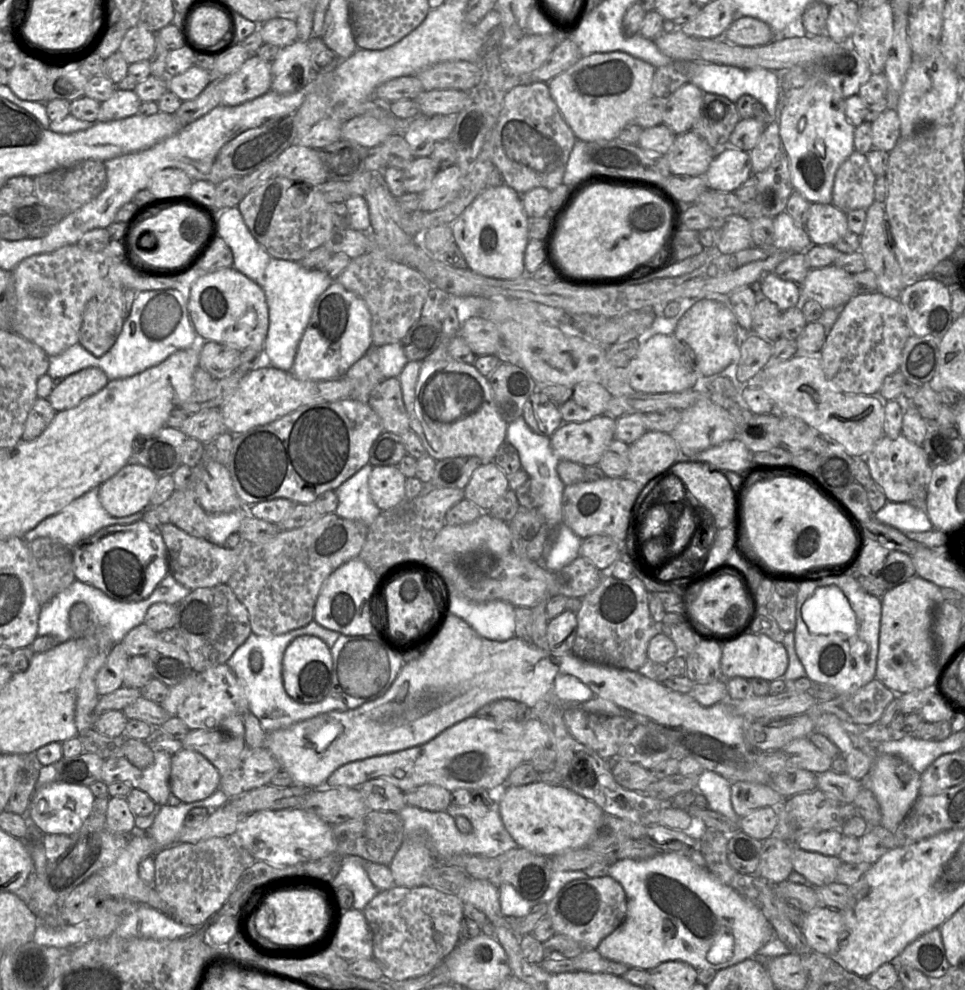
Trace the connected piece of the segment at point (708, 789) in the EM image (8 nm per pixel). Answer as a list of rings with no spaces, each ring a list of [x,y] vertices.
[[[704,769],[700,774],[697,789],[707,798],[709,809],[724,815],[735,824],[738,822],[740,817],[731,804],[731,781],[716,772]]]

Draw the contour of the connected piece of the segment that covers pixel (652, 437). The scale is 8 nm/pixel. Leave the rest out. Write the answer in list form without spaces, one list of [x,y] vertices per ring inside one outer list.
[[[647,431],[629,445],[629,466],[624,477],[646,485],[681,460],[688,458],[681,455],[670,433]]]

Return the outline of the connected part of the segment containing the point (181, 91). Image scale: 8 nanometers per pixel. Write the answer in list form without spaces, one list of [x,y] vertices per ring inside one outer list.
[[[193,65],[181,74],[168,77],[167,89],[186,101],[198,96],[210,82],[211,72]]]

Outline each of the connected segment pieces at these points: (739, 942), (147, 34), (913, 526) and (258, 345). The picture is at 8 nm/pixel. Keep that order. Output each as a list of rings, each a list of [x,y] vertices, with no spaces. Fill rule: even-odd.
[[[660,852],[643,860],[621,859],[610,865],[608,876],[623,887],[627,910],[621,925],[602,940],[596,950],[604,958],[630,968],[649,971],[664,962],[681,961],[698,971],[719,971],[755,957],[759,949],[776,936],[774,928],[755,903],[723,884],[707,867],[698,865],[690,856]]]
[[[130,27],[118,49],[127,63],[149,60],[156,48],[156,33],[143,27]]]
[[[888,501],[874,513],[874,518],[902,532],[926,532],[933,529],[922,504]]]
[[[234,267],[197,275],[191,285],[188,311],[200,340],[213,341],[239,351],[262,351],[268,334],[269,310],[263,289]]]

